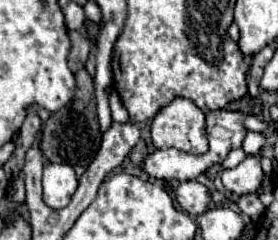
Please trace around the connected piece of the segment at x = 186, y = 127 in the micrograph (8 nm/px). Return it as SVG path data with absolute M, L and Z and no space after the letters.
M174 98L152 118L152 144L202 154L208 148L204 112L188 98Z

